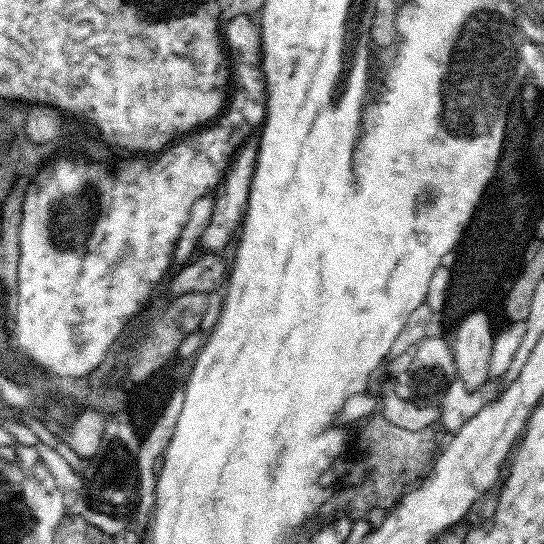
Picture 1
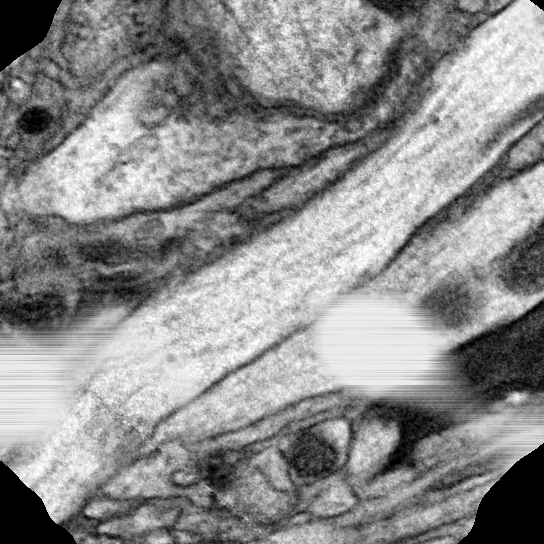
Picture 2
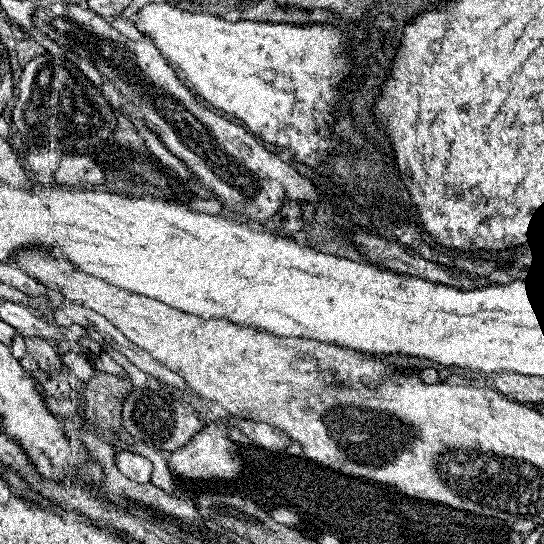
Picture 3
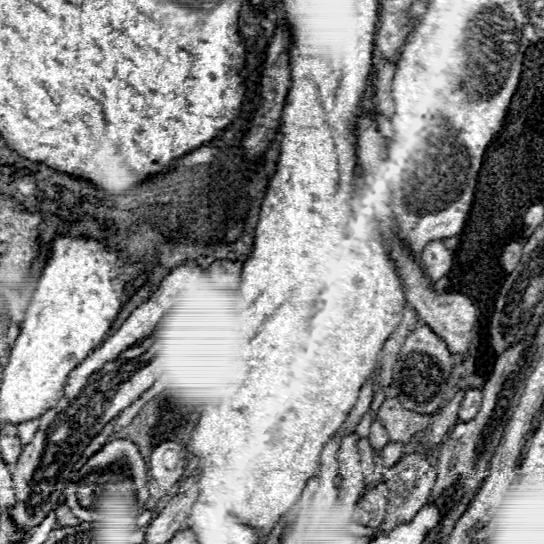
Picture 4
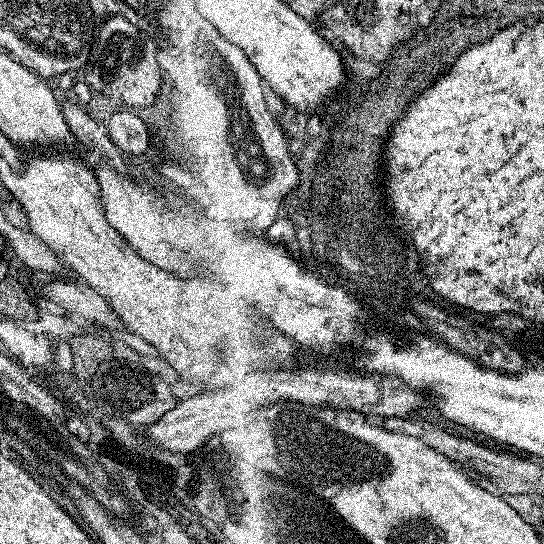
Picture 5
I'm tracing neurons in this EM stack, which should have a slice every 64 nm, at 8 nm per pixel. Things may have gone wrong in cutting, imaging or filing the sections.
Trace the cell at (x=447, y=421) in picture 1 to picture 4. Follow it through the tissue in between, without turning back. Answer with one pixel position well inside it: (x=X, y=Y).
(x=472, y=404)

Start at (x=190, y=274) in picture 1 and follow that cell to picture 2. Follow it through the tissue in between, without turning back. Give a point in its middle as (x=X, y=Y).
(x=226, y=229)

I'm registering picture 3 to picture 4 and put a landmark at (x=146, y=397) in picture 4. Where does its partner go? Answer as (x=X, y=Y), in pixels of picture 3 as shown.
(x=160, y=153)

